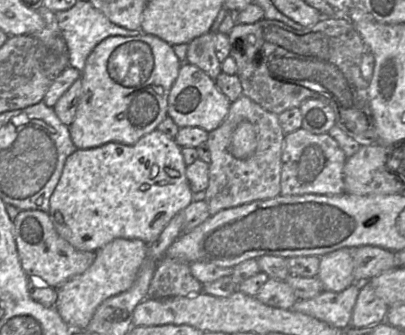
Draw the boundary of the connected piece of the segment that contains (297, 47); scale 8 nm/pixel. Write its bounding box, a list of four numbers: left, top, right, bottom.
[228,17,377,146]

